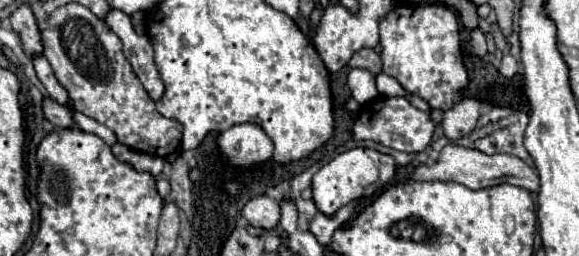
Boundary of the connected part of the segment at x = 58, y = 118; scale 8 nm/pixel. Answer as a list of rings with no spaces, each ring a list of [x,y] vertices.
[[[45,99],[45,101],[43,101],[43,113],[45,113],[45,117],[47,117],[57,129],[75,127],[75,123],[73,123],[73,113],[71,113],[65,105],[55,103],[53,99]]]

